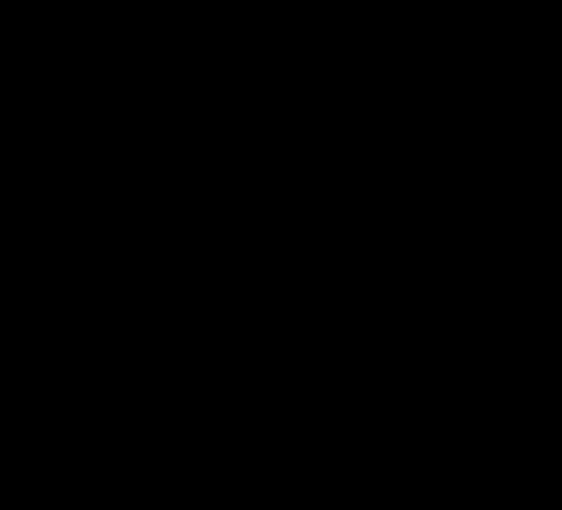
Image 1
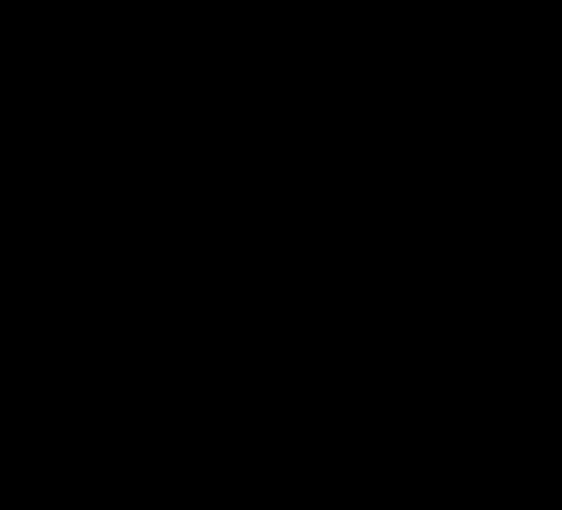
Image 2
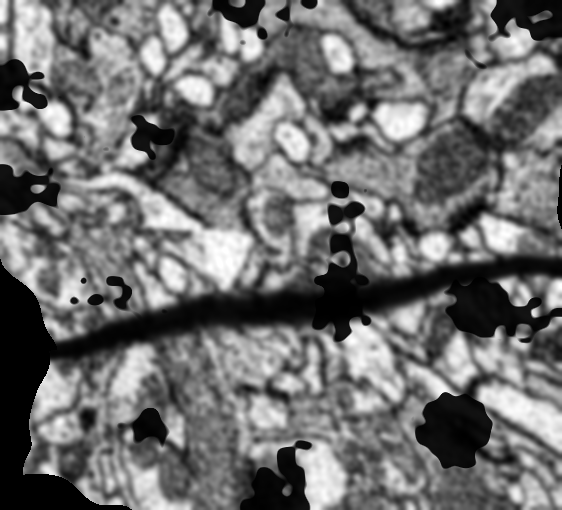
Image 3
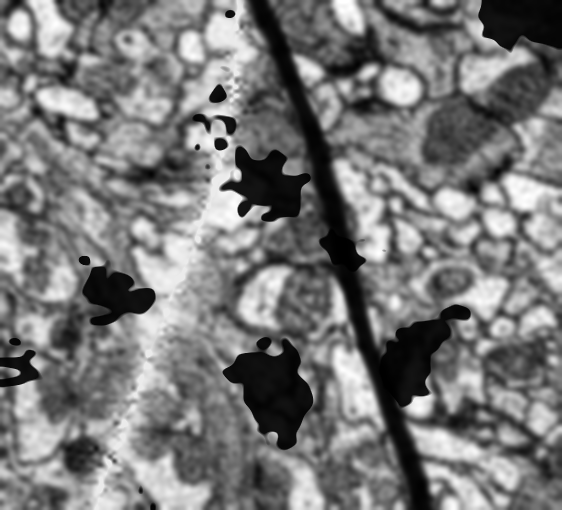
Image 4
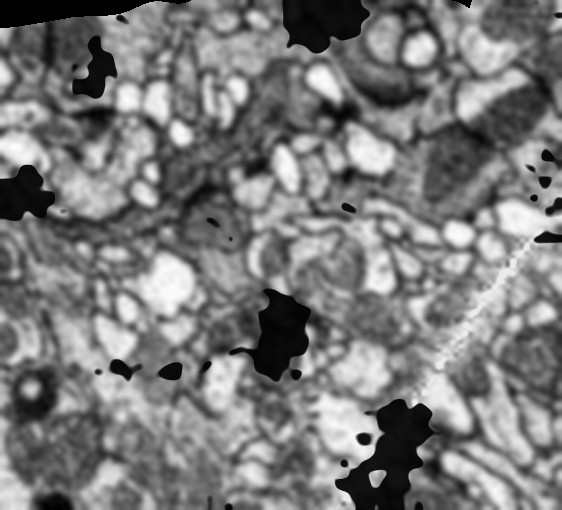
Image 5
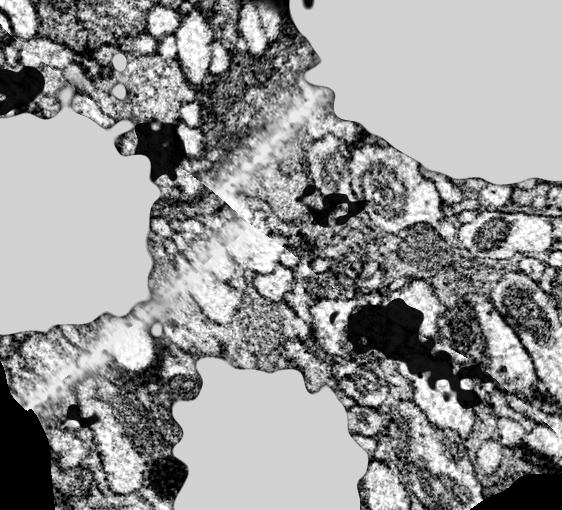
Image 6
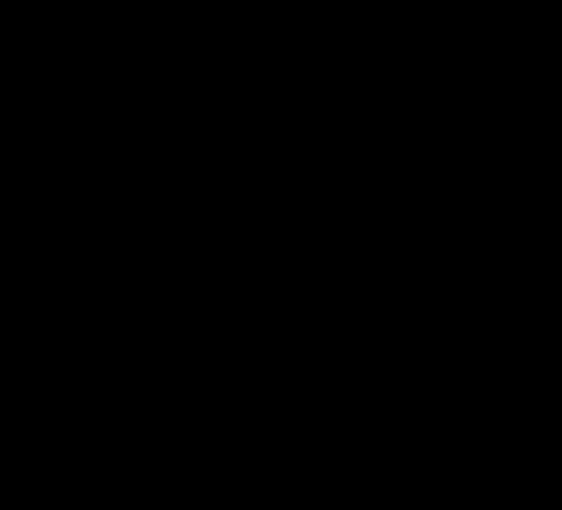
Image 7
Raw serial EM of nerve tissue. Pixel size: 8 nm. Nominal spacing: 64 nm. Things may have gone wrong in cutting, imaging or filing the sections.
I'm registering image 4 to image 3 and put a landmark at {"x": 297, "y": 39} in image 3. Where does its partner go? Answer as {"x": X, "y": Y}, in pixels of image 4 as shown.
{"x": 305, "y": 1}

